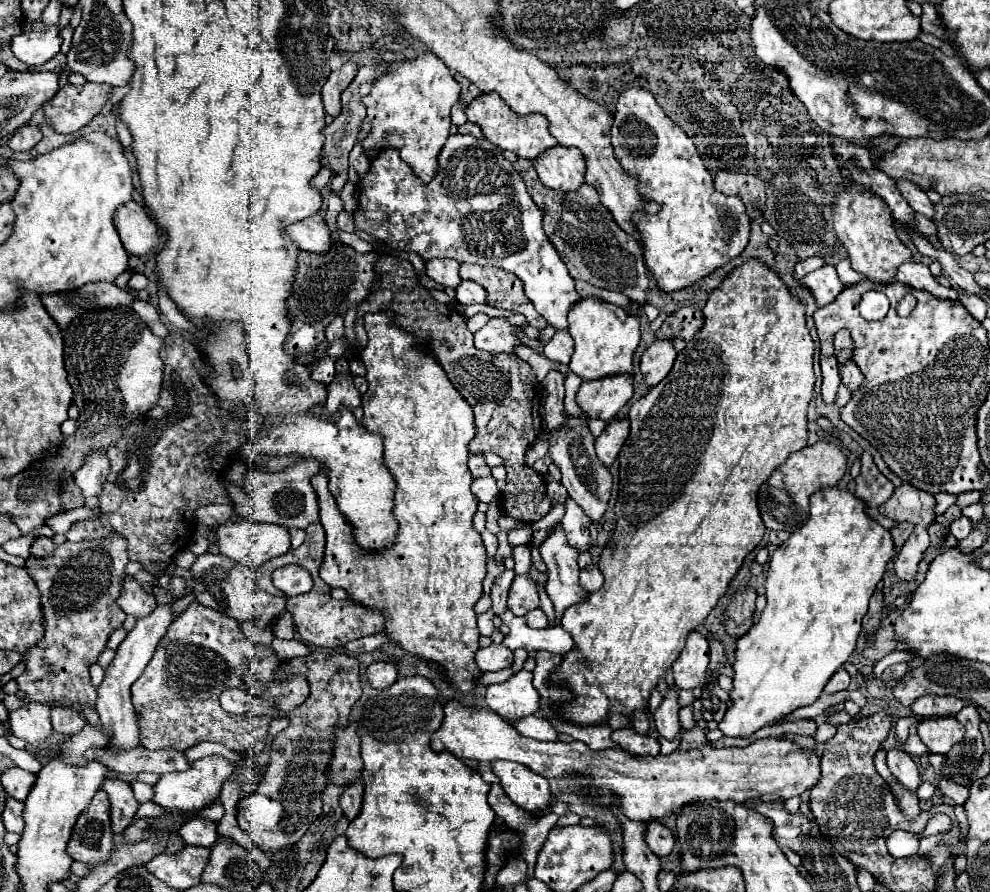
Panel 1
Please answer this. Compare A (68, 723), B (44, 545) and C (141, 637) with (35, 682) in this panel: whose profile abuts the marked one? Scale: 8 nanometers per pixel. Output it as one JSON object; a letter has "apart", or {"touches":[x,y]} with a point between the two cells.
{"A":{"touches":[69,707]},"B":{"touches":[45,557]},"C":{"touches":[96,698]}}

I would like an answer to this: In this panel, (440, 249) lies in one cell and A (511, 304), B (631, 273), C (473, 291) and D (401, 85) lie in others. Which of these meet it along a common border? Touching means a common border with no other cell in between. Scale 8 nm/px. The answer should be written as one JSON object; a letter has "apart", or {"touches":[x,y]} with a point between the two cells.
{"A":{"touches":[517,278]},"B":{"touches":[542,223]},"C":"apart","D":{"touches":[411,165]}}

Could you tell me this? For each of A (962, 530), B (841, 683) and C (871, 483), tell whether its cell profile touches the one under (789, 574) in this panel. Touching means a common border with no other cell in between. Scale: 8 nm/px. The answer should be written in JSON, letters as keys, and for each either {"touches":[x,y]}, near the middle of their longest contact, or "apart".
{"A":"apart","B":{"touches":[831,677]},"C":{"touches":[861,499]}}

